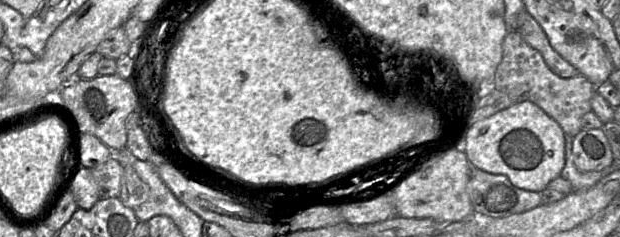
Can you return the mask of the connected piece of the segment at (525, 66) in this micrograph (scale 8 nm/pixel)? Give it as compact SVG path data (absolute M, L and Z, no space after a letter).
M508 31L502 44L502 59L494 75L494 89L508 94L514 103L533 102L559 124L565 135L573 138L582 130L583 115L592 110L591 98L595 88L581 74L570 78L554 74L540 52L528 45L518 31Z

